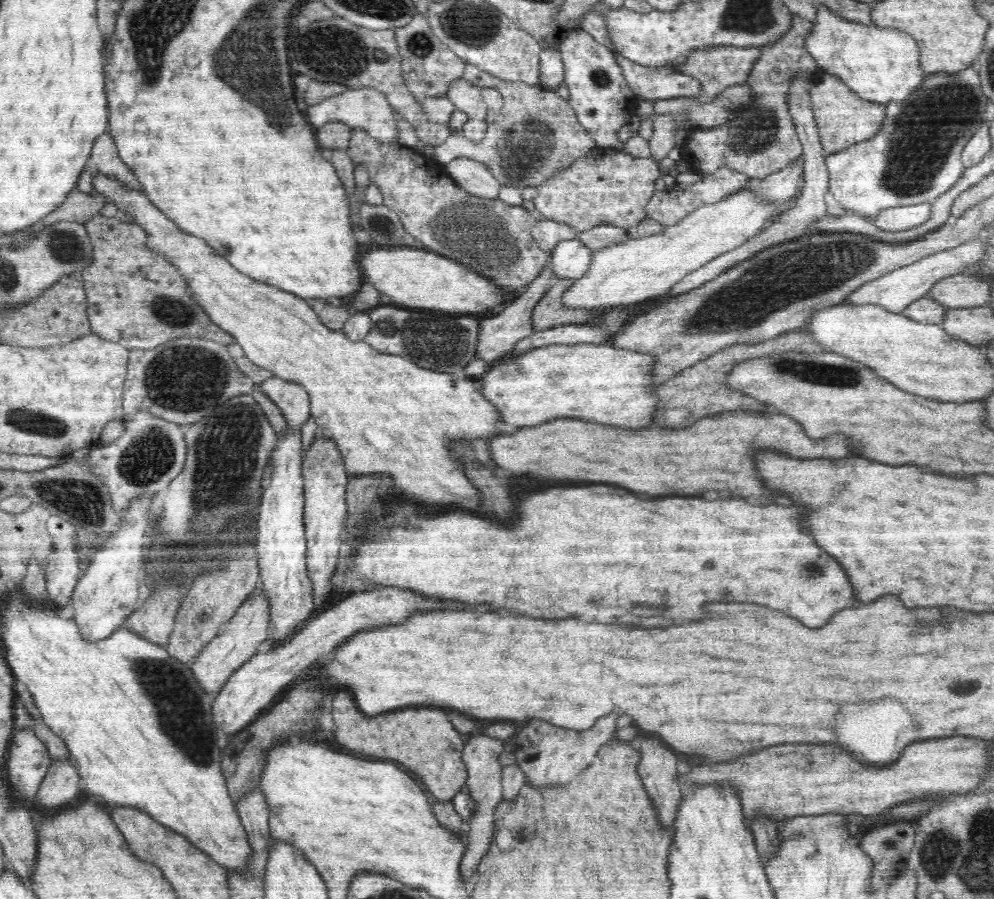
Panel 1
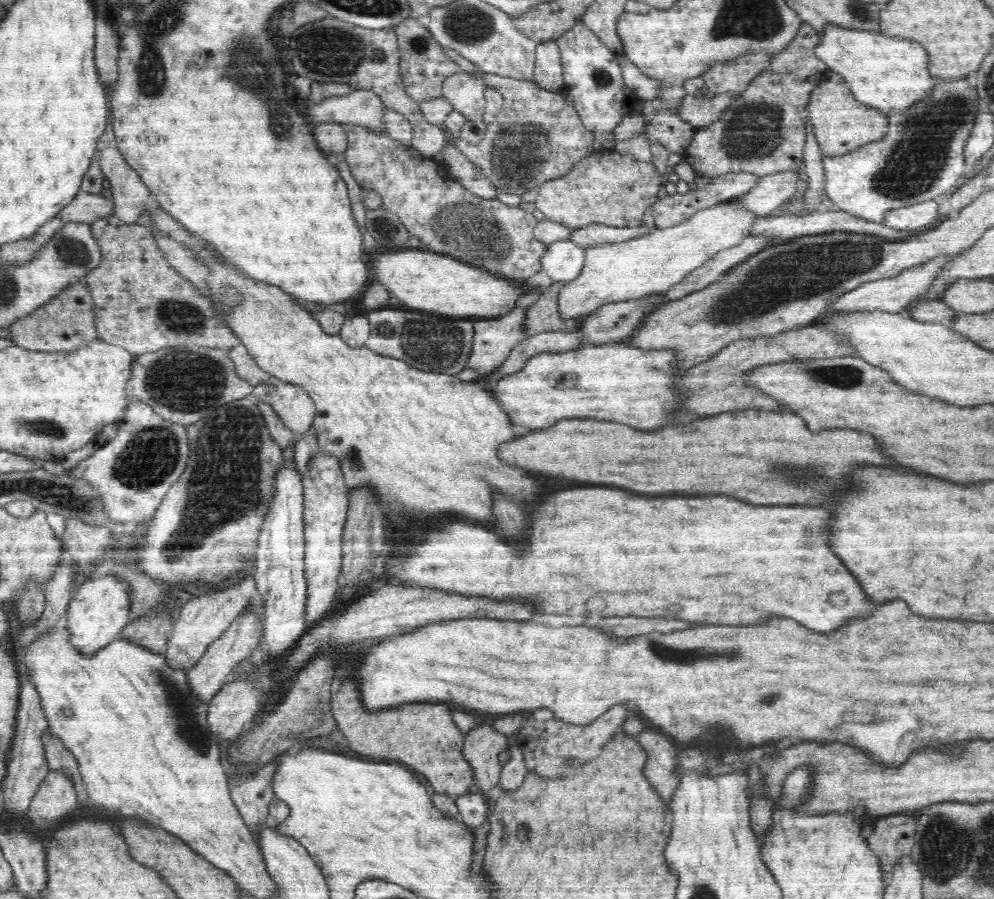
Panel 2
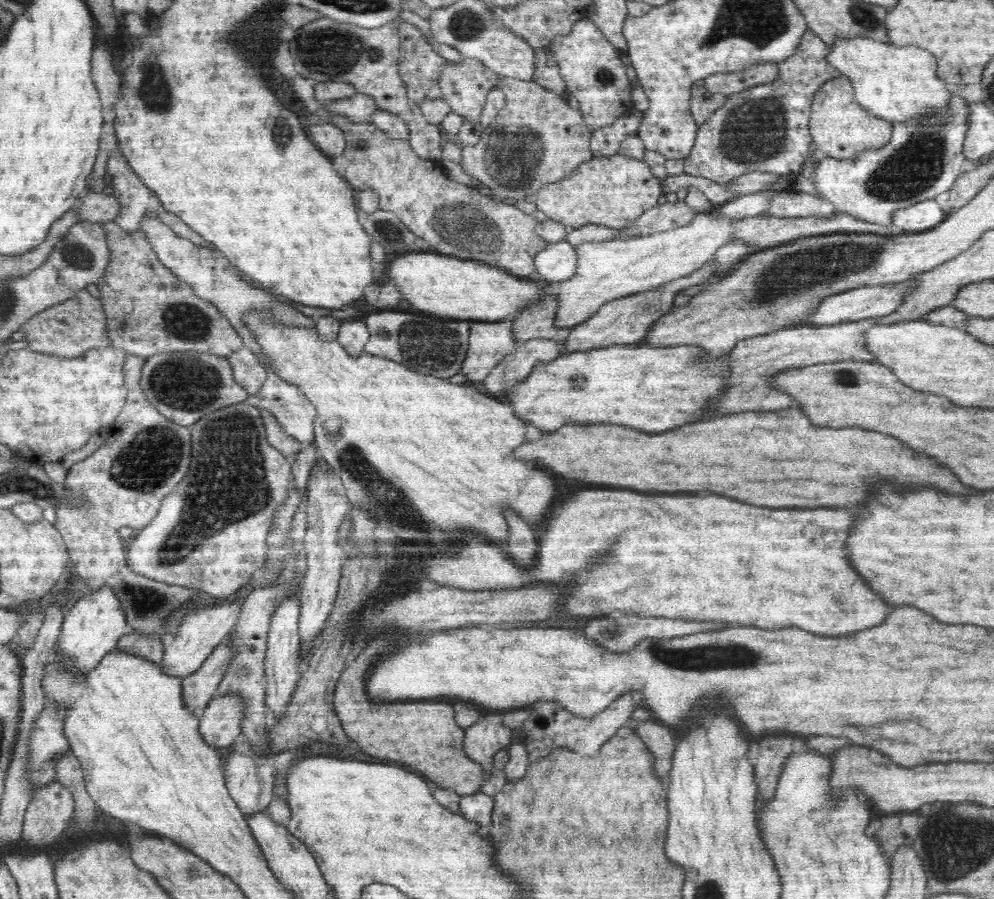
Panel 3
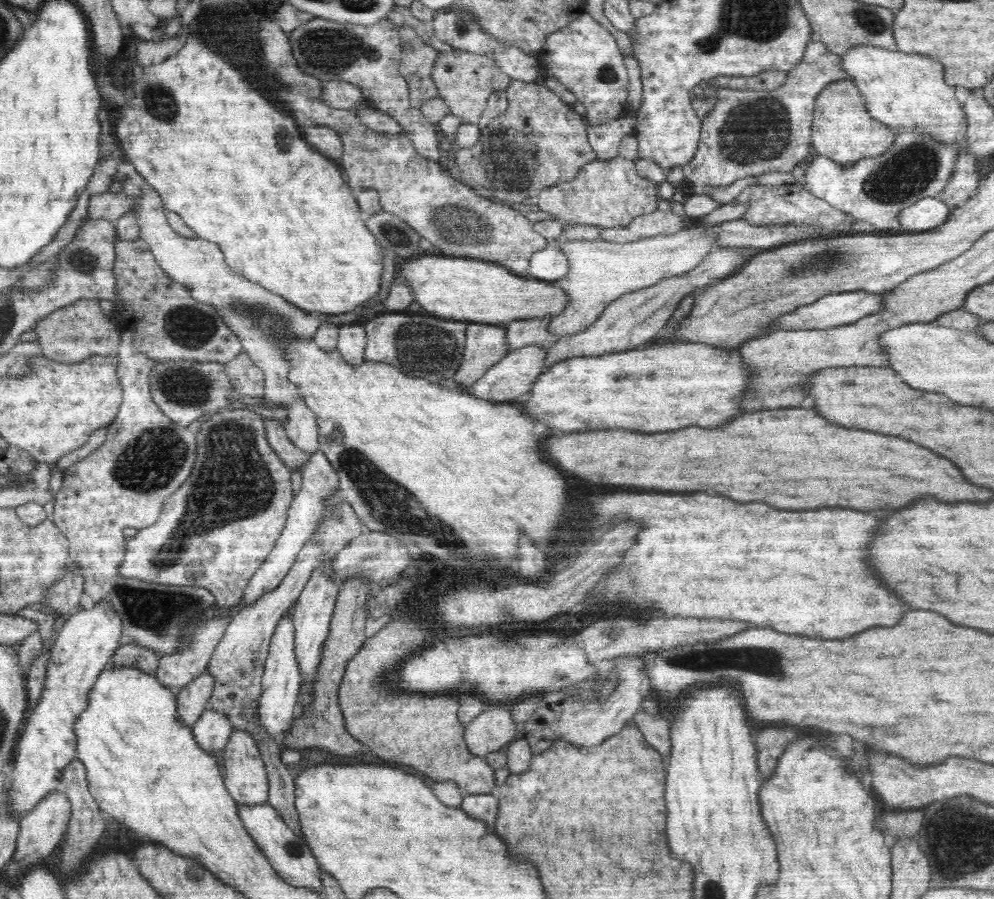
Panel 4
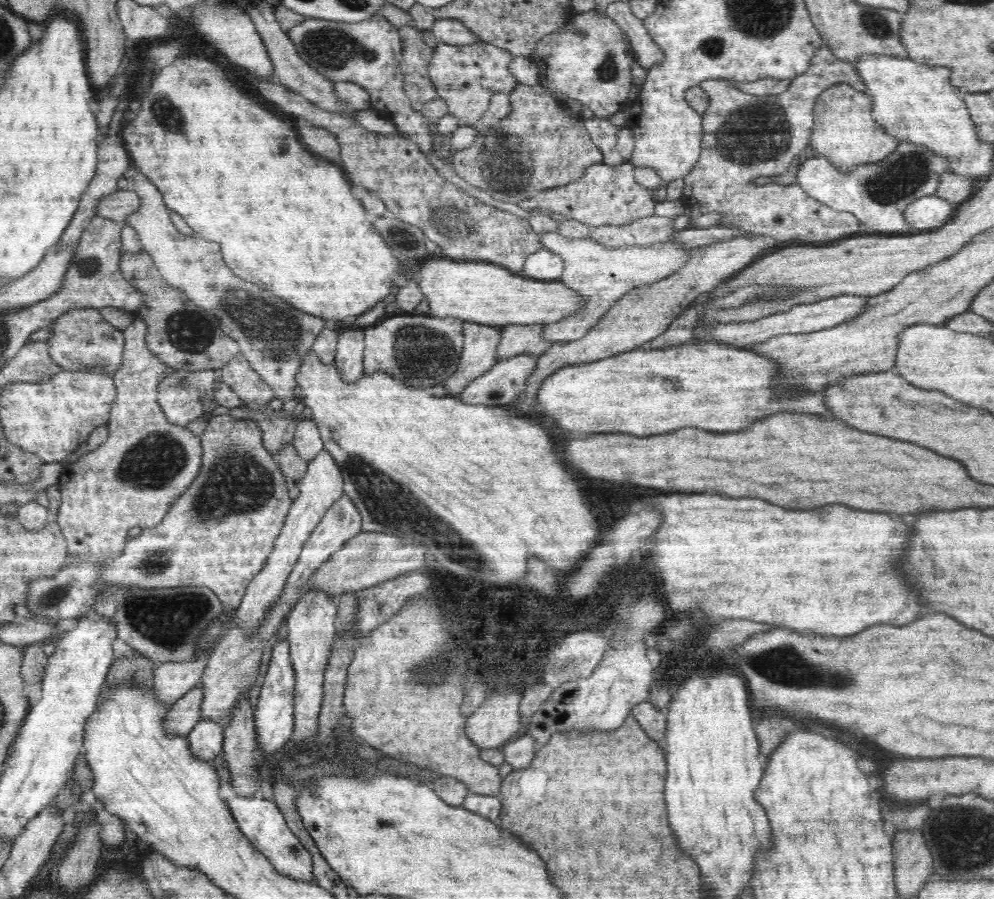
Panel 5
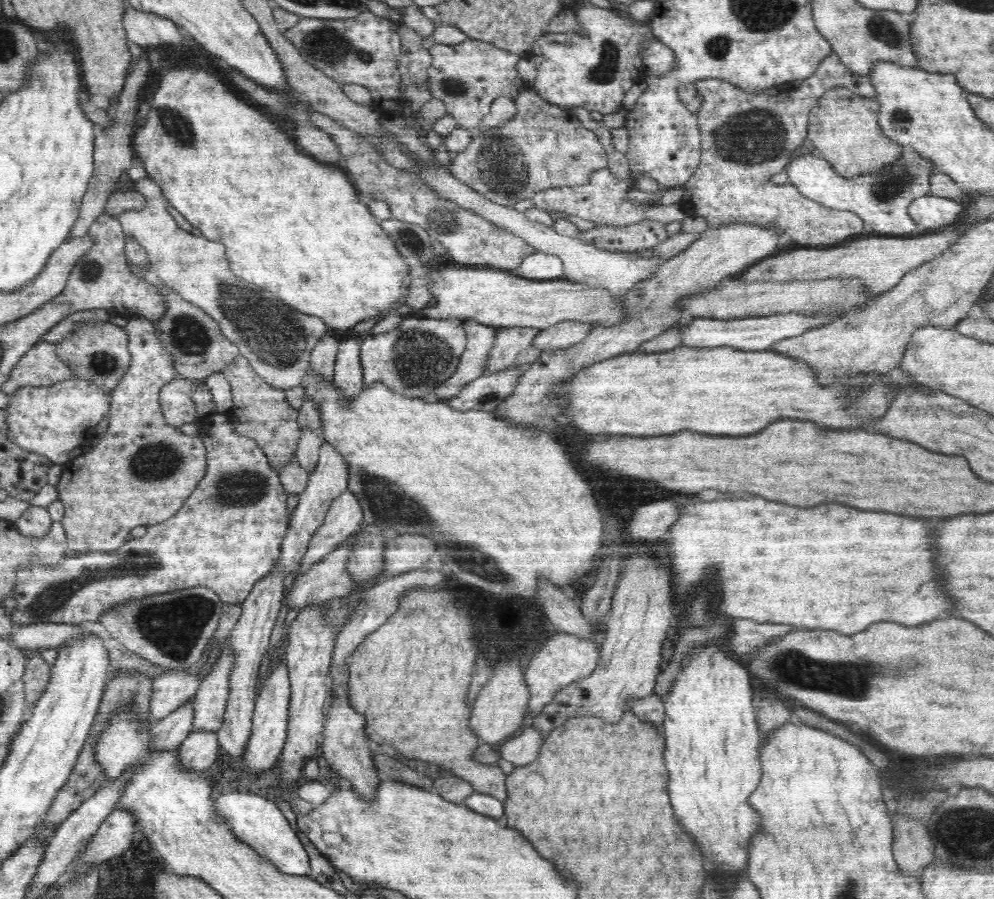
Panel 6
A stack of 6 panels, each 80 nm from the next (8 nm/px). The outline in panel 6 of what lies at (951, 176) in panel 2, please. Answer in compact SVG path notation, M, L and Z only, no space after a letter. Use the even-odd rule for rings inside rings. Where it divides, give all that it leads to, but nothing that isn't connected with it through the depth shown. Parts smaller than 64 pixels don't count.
M903 147L903 151L898 159L890 166L886 166L882 171L875 174L856 175L854 179L845 179L842 175L834 171L834 167L822 158L814 157L810 154L802 154L799 157L793 157L787 165L788 183L796 186L806 198L819 202L828 208L836 210L848 210L855 212L868 226L876 232L882 234L910 234L912 230L919 230L916 221L908 214L908 207L911 206L914 199L921 196L930 195L930 176L934 170L934 163L928 159L924 159L922 155L916 154L911 147Z

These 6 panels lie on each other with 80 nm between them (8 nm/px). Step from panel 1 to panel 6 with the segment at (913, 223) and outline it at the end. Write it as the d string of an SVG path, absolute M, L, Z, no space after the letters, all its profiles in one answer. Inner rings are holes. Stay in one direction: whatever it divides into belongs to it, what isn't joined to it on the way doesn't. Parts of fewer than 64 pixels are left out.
M930 194L914 199L907 211L919 230L939 230L958 222L964 209L962 202Z

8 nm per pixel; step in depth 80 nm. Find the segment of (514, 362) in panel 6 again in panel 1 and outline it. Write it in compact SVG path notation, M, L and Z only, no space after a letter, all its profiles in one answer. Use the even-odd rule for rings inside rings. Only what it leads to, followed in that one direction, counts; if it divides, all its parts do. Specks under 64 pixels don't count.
M556 279L554 286L547 290L540 303L532 312L532 328L538 331L571 324L584 324L593 321L598 316L599 310L565 310L561 298L575 279Z

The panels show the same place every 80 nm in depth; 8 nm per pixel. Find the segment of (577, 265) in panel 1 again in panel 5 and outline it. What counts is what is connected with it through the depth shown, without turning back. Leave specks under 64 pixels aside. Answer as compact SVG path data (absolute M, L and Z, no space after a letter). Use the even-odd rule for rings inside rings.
M544 248L534 252L526 259L524 269L519 275L530 279L558 281L564 270L564 259Z

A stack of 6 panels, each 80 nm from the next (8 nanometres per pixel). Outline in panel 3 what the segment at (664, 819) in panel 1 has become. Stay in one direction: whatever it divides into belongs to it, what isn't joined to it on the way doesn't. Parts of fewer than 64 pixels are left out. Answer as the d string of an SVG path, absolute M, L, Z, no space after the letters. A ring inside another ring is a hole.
M642 722L638 726L640 739L655 754L656 770L663 780L663 785L668 788L669 769L672 768L672 753L676 751L676 742L672 732L666 726L652 724L652 722Z

